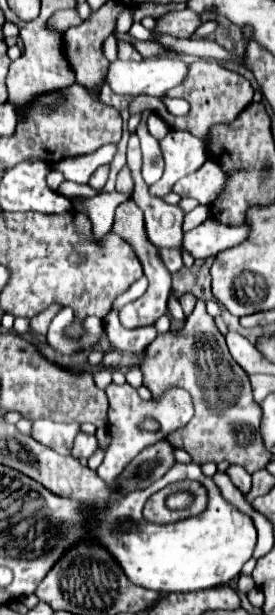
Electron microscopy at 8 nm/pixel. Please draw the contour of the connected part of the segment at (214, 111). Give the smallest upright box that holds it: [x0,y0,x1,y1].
[128,60,254,142]

